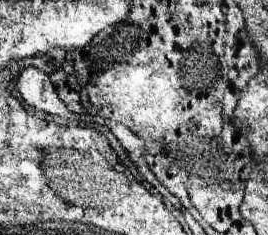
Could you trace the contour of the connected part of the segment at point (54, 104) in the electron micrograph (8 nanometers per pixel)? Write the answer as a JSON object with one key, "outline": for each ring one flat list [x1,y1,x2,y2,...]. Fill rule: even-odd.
{"outline":[[24,68,16,78,16,88,28,106,44,110,48,114,68,116,68,108,58,98,50,78,38,68]]}

